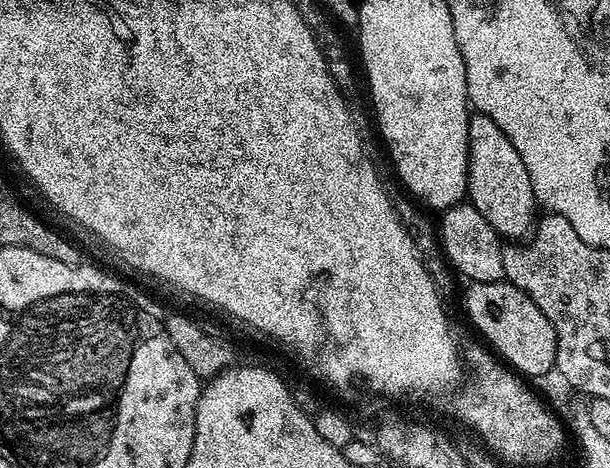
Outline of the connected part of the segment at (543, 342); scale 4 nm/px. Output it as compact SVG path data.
M506 279L471 284L468 289L463 304L467 307L467 316L472 326L515 372L530 378L543 376L554 369L557 354L555 331L549 318L537 310L537 302L533 302L529 294L517 290L517 286L507 283Z

